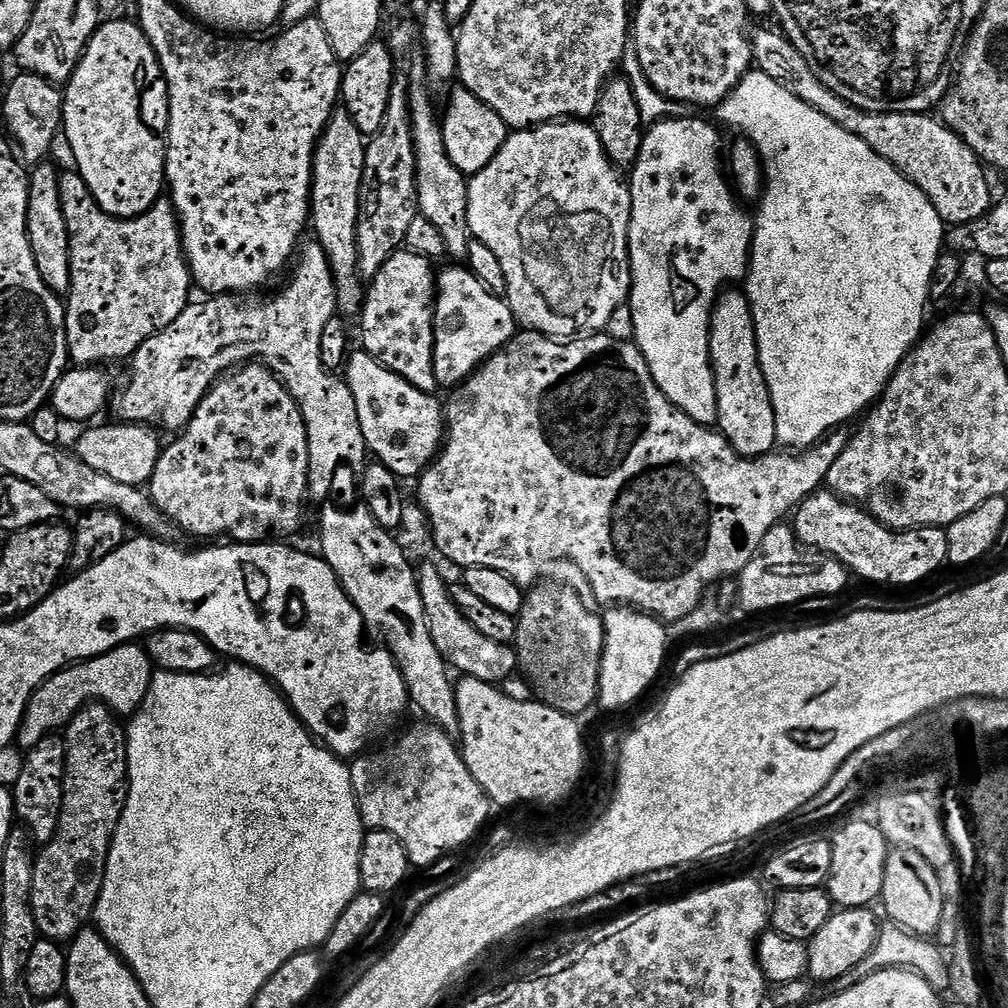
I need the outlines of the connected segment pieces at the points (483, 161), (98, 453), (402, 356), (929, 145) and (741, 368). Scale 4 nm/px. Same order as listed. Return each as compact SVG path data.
M456 86L448 100L448 109L445 112L443 109L442 127L450 162L454 162L454 166L458 166L458 170L462 170L469 178L494 162L494 154L502 150L510 135L508 124L502 122L502 118L494 114L494 110L486 106L486 102L482 102L469 88L463 86Z
M111 422L104 429L88 426L74 447L75 455L79 456L86 466L98 470L98 474L106 474L106 478L114 478L114 482L122 482L126 486L140 488L151 480L158 466L158 458L162 451L162 443L148 426L127 422Z
M401 250L396 252L386 262L386 266L382 266L382 270L378 272L376 277L371 279L371 282L367 285L366 295L364 298L364 307L361 308L358 317L358 323L360 323L360 336L364 339L362 344L363 351L372 355L377 362L385 367L386 370L393 372L396 375L400 375L402 379L414 386L420 391L435 393L438 385L435 380L434 372L434 356L435 356L435 310L436 310L436 298L437 298L437 277L438 272L435 268L433 261L428 260L425 256L419 256L417 252L409 252L407 250Z
M779 31L776 32L760 32L752 36L752 59L759 71L770 74L770 78L774 78L774 82L786 86L786 90L790 90L790 94L794 94L799 100L806 102L814 110L818 110L818 114L826 114L826 118L830 118L830 122L842 126L842 130L854 134L854 138L862 138L862 142L866 142L866 146L870 146L870 150L874 150L882 158L886 158L886 162L890 162L907 180L914 182L914 186L918 186L918 190L922 190L922 194L926 194L926 198L930 198L934 210L938 210L945 225L974 222L988 213L994 203L992 188L988 185L987 174L989 175L989 173L986 171L985 165L974 154L974 150L970 150L970 146L966 146L966 142L961 138L959 132L952 131L945 126L943 119L936 117L935 120L935 115L927 112L864 112L858 106L850 106L850 102L838 98L838 94L834 94L834 90L822 86L822 82L818 82L818 78L810 70L810 66L806 66L806 58L802 58L802 54L798 54L798 50L788 41L787 36Z
M728 290L712 307L708 353L716 383L716 418L719 431L740 456L755 458L769 455L777 447L774 406L762 374L756 341L756 323L747 295Z

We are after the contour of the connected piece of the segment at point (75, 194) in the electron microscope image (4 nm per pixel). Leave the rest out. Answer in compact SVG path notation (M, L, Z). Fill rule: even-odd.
M75 170L61 171L59 193L62 194L62 214L66 214L66 226L70 238L70 278L72 289L66 294L66 338L68 339L68 359L76 366L100 366L103 360L124 360L127 361L142 346L142 342L149 340L155 332L162 331L190 302L188 296L194 292L192 274L188 270L188 262L184 255L184 246L180 238L180 222L176 218L176 210L172 206L171 199L161 198L149 212L143 212L141 216L132 216L128 220L120 220L117 216L106 214L94 198L92 191L86 186L80 173Z

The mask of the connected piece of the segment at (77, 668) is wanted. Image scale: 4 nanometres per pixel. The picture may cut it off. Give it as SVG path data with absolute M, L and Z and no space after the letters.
M136 642L111 648L106 654L63 668L46 680L30 698L20 723L19 747L24 750L33 748L47 736L67 729L68 723L93 702L104 703L116 713L117 717L131 717L140 711L152 685L153 675L154 665L148 656L147 647Z

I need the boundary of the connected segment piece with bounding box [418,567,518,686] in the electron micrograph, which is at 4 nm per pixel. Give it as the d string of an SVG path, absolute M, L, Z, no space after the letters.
M420 568L418 572L422 606L426 610L426 618L430 626L430 634L434 638L434 646L438 646L438 654L442 654L444 663L449 669L460 671L464 676L473 676L487 684L503 685L512 675L517 675L518 661L516 650L512 644L499 644L491 638L478 634L474 626L458 610L452 600L449 581L444 581L432 568Z

